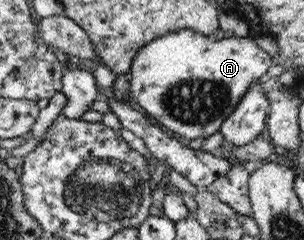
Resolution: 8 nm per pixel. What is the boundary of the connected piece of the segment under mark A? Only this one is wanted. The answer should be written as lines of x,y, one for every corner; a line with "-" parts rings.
180,28
150,40
132,56
127,74
128,94
134,107
143,108
150,118
157,120
163,128
170,129
175,136
189,138
190,141
193,138
206,139
219,131
222,120
231,114
247,87
265,77
272,60
249,37
214,40
192,28

